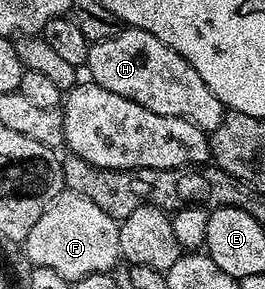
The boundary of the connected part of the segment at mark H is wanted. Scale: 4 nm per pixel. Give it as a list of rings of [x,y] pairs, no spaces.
[[[126,26],[116,35],[92,44],[88,71],[96,86],[119,93],[119,97],[127,97],[143,109],[151,109],[151,113],[191,121],[206,133],[212,133],[225,120],[227,108],[211,93],[207,81],[175,49],[138,27]]]

